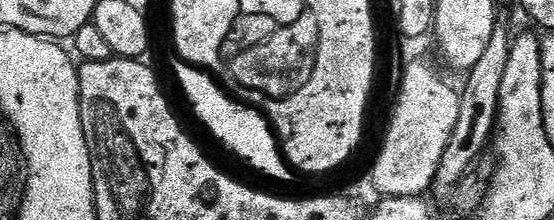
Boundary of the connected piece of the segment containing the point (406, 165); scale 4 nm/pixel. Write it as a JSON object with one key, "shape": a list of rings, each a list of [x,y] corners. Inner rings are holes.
{"shape":[[[407,61],[404,71],[403,79],[407,82],[407,85],[403,85],[403,98],[399,105],[399,117],[395,117],[393,122],[393,128],[391,129],[391,141],[387,141],[387,146],[383,149],[383,161],[379,161],[379,169],[374,168],[369,172],[369,177],[375,180],[375,189],[379,192],[379,195],[383,197],[418,197],[426,194],[428,190],[432,188],[434,183],[434,176],[437,175],[438,164],[441,163],[441,157],[445,152],[446,144],[449,142],[449,137],[453,133],[453,127],[457,124],[458,105],[460,94],[454,89],[451,90],[429,66],[423,61]]]}

